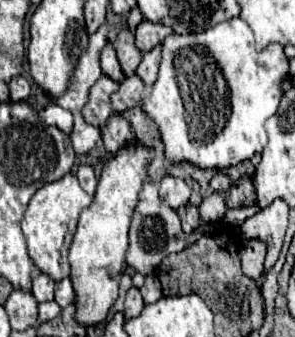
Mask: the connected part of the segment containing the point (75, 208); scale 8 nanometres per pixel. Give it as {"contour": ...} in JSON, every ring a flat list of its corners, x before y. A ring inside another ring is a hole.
{"contour":[[71,173,61,177,59,181,43,185,29,201,29,207,27,207,27,213,23,219,23,235,27,239,31,259,53,281,61,281,61,279,69,277,69,261,67,261,69,245,71,245,73,233,77,229,79,215,85,207,91,205,91,201,93,201,93,197,81,189,77,177]]}

